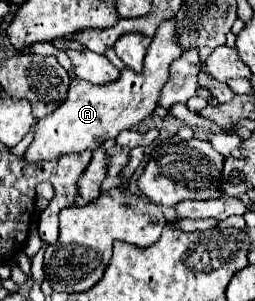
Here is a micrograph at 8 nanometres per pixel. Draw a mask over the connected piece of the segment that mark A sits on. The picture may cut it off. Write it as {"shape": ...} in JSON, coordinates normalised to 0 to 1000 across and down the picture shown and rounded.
{"shape":[[[655,63],[616,90],[616,110],[576,156],[576,183],[561,203],[561,236],[529,243],[506,223],[475,229],[475,256],[451,276],[365,282],[318,262],[286,262],[271,282],[271,316],[200,382],[145,402],[137,462],[114,482],[98,528],[114,542],[216,528],[247,508],[318,508],[373,502],[420,462],[451,462],[467,435],[514,429],[545,415],[569,389],[584,389],[624,349],[624,302],[663,262],[663,216],[718,183],[718,156],[694,123],[694,70]]]}

